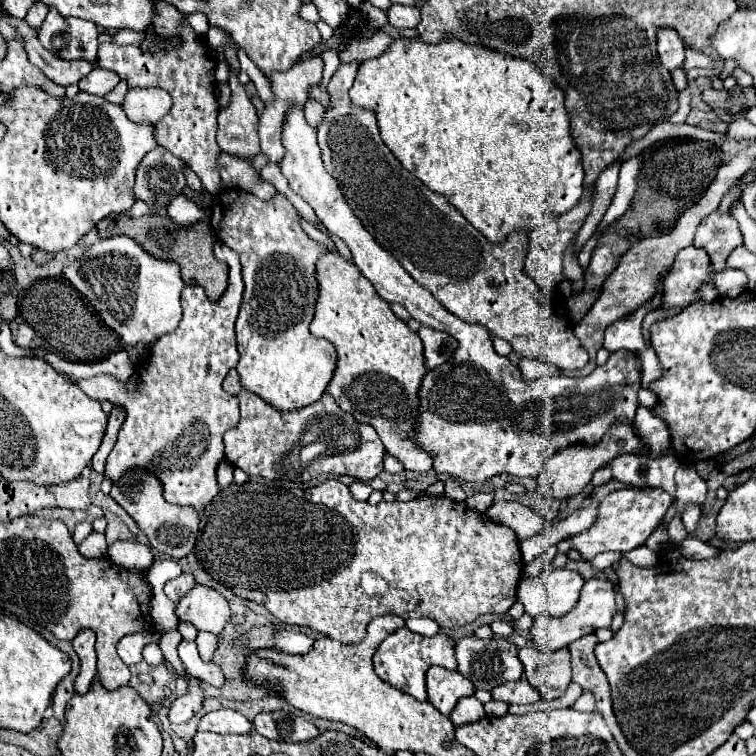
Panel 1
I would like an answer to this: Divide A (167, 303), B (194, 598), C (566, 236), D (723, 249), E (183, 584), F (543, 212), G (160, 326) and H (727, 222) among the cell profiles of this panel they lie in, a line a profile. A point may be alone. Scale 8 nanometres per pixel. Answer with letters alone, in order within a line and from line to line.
A G
B
C
D H
E
F

